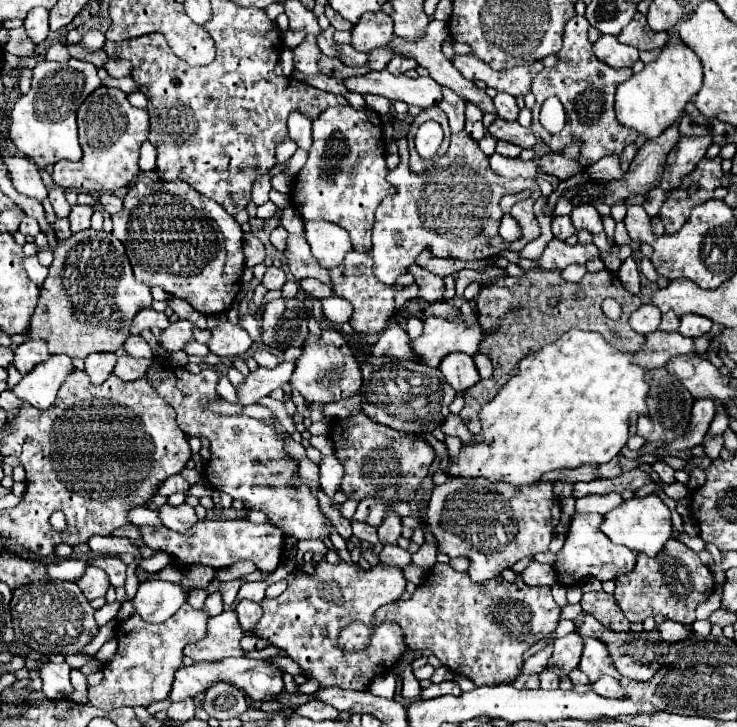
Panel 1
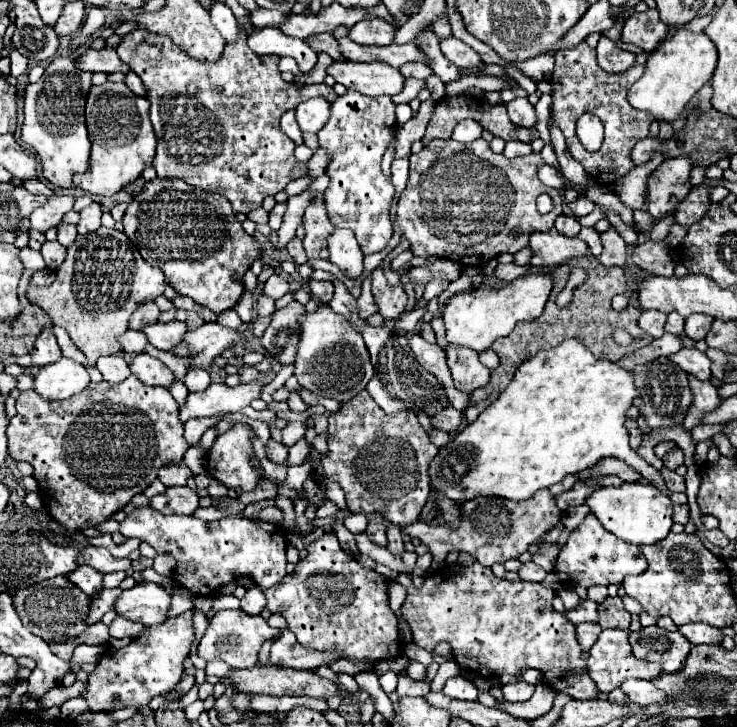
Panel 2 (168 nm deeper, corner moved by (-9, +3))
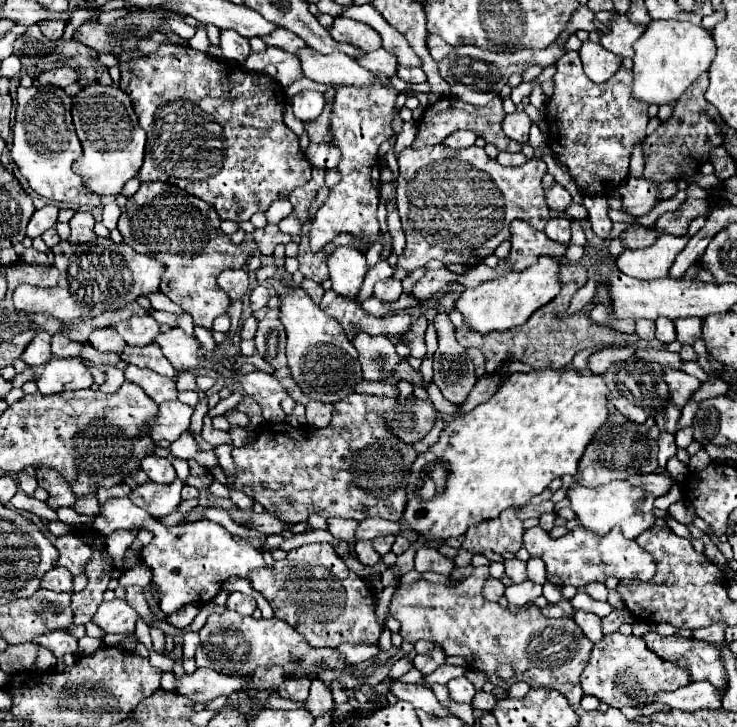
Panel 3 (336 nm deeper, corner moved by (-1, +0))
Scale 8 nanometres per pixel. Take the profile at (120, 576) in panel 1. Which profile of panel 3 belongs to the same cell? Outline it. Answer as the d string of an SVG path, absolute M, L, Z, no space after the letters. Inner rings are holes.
M63 535L63 537L57 537L55 541L57 549L59 549L59 561L57 565L63 565L67 567L73 575L79 575L83 573L85 565L89 563L91 559L91 553L93 549L89 545L85 545L85 541L77 535Z

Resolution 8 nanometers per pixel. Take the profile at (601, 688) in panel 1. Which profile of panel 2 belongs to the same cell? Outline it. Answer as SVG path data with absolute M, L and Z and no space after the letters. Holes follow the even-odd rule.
M625 680L621 690L629 696L631 702L639 704L639 706L651 706L651 704L665 704L669 700L667 694L663 694L663 690L659 690L657 686L653 686L649 680Z

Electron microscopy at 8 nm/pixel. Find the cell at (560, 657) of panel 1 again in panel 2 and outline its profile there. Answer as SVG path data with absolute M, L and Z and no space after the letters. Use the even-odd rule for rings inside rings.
M581 622L581 624L577 626L577 640L579 640L581 648L583 648L583 650L589 650L589 648L595 644L595 640L599 638L601 630L603 630L603 628L601 628L597 622Z

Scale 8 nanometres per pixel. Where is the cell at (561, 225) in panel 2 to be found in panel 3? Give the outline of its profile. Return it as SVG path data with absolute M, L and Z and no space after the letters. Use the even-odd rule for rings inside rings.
M553 217L545 227L545 235L559 243L569 243L571 239L571 221L567 217Z

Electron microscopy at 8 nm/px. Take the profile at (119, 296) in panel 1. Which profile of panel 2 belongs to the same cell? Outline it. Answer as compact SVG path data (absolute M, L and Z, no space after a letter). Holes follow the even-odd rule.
M101 226L97 232L77 236L67 248L55 282L27 288L27 300L45 310L55 326L65 328L89 364L95 364L101 356L121 352L117 338L127 330L131 314L139 304L161 296L165 286L163 272L147 262L143 264L139 250L129 242L125 232Z

